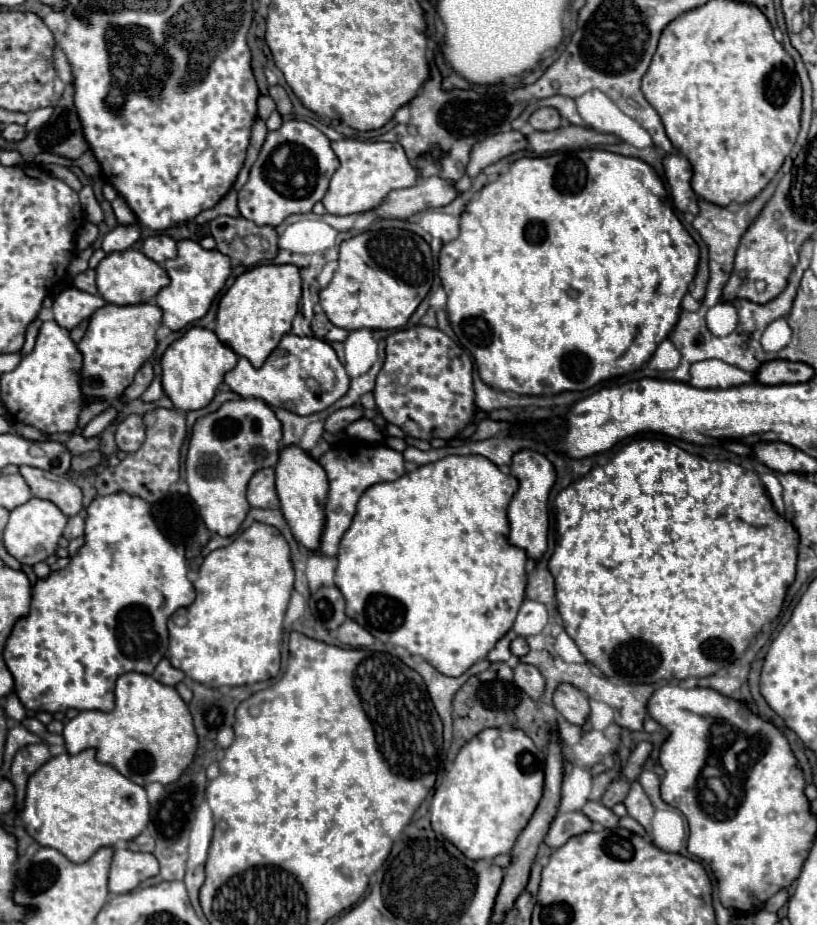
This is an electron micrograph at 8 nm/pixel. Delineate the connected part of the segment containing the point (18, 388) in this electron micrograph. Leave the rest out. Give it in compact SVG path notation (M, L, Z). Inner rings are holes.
M53 320L43 322L33 352L21 358L15 370L1 376L1 402L19 422L35 426L45 434L73 432L83 402L79 394L79 366L79 350L71 342L69 330L63 330Z

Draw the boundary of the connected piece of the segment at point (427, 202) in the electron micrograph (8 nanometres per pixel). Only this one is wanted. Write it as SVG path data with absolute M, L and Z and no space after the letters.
M441 176L419 180L411 188L393 190L377 208L383 218L409 218L427 208L441 208L459 196L455 182Z

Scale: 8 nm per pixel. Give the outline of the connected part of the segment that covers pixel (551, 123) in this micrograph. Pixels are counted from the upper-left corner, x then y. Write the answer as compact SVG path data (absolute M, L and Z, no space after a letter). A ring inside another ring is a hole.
M539 108L529 118L529 124L533 126L533 130L557 130L559 122L561 122L561 116L555 108Z

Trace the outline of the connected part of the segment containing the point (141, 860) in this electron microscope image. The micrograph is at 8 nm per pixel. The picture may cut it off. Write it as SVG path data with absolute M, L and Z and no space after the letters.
M117 848L109 872L109 892L125 894L135 890L143 880L159 872L159 862L153 854Z

